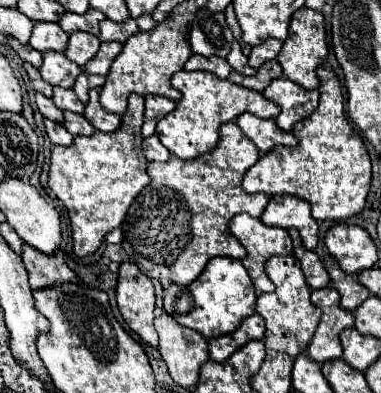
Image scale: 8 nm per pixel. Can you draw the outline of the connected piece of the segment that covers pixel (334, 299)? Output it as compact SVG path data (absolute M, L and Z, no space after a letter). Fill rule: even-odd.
M335 287L311 291L311 301L315 307L321 309L323 315L313 333L307 353L317 363L339 359L341 357L339 333L347 327L353 327L353 315L341 307L339 293L335 291Z

